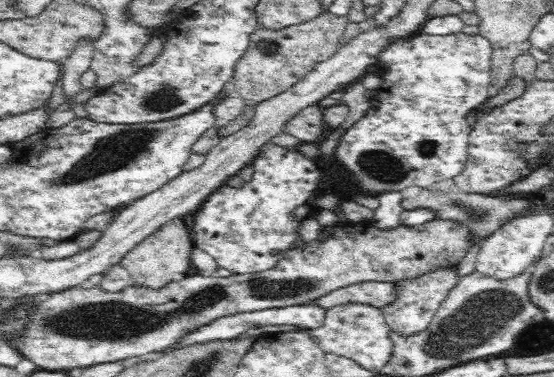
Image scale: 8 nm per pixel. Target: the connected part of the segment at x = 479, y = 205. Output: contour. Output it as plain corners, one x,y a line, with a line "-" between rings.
423,189
416,197
403,198
400,201
403,211
414,211
416,209
428,209
436,215
436,219
452,221
466,227
470,232
470,245
466,249
465,257
457,264
457,271
460,276
470,275
475,271
475,259
480,244
492,233
498,231
500,227
506,225
523,215
531,208
533,201
524,196
487,196
471,193
454,193
452,191
428,190

